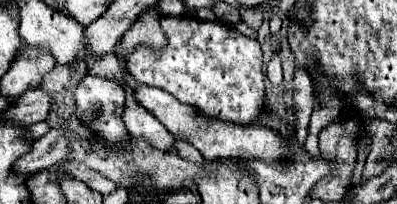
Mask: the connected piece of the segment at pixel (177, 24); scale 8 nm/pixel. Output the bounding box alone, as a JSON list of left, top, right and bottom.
[127,16,265,124]

